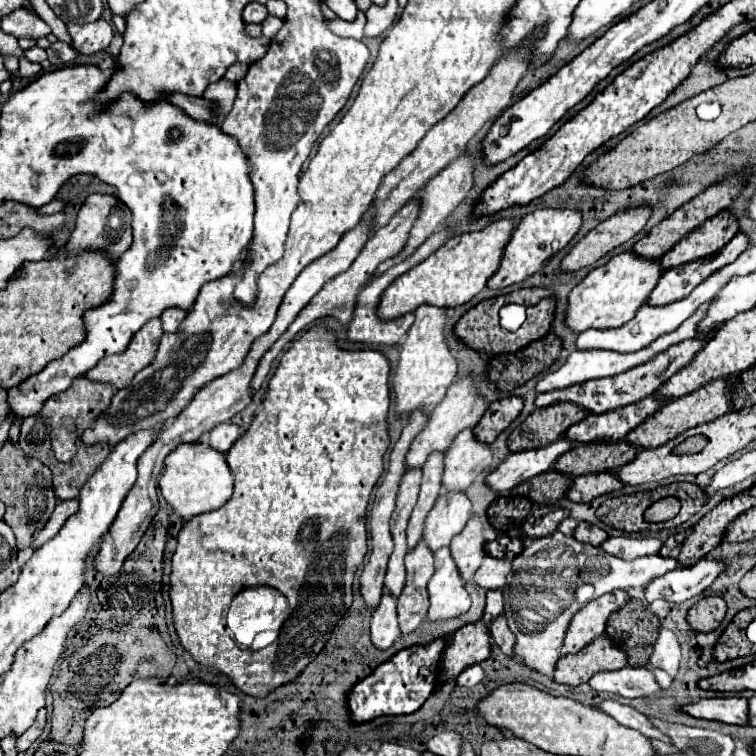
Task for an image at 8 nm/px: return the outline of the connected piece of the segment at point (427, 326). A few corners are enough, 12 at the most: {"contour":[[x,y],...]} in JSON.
{"contour":[[420,306],[394,376],[396,412],[434,410],[456,378],[448,308]]}

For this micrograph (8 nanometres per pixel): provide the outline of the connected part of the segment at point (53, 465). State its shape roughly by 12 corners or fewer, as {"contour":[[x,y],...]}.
{"contour":[[76,378],[24,418],[20,446],[50,466],[62,500],[76,498],[108,446],[82,432],[114,386]]}

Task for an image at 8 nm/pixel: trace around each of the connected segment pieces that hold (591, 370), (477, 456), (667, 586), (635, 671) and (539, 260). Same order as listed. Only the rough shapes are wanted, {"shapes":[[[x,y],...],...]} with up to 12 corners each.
{"shapes":[[[704,302],[676,334],[656,338],[640,354],[576,350],[564,366],[546,374],[536,392],[616,376],[652,360],[672,344],[696,336]],[[462,430],[444,458],[446,490],[466,490],[494,452]],[[700,558],[646,586],[646,600],[690,600],[724,572],[722,558]],[[648,668],[598,672],[588,684],[626,698],[660,692]],[[582,212],[526,214],[490,288],[540,272],[580,230]]]}

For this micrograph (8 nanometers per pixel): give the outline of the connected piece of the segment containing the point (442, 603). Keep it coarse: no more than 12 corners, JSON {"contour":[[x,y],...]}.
{"contour":[[448,546],[434,552],[430,620],[464,614],[470,596]]}

